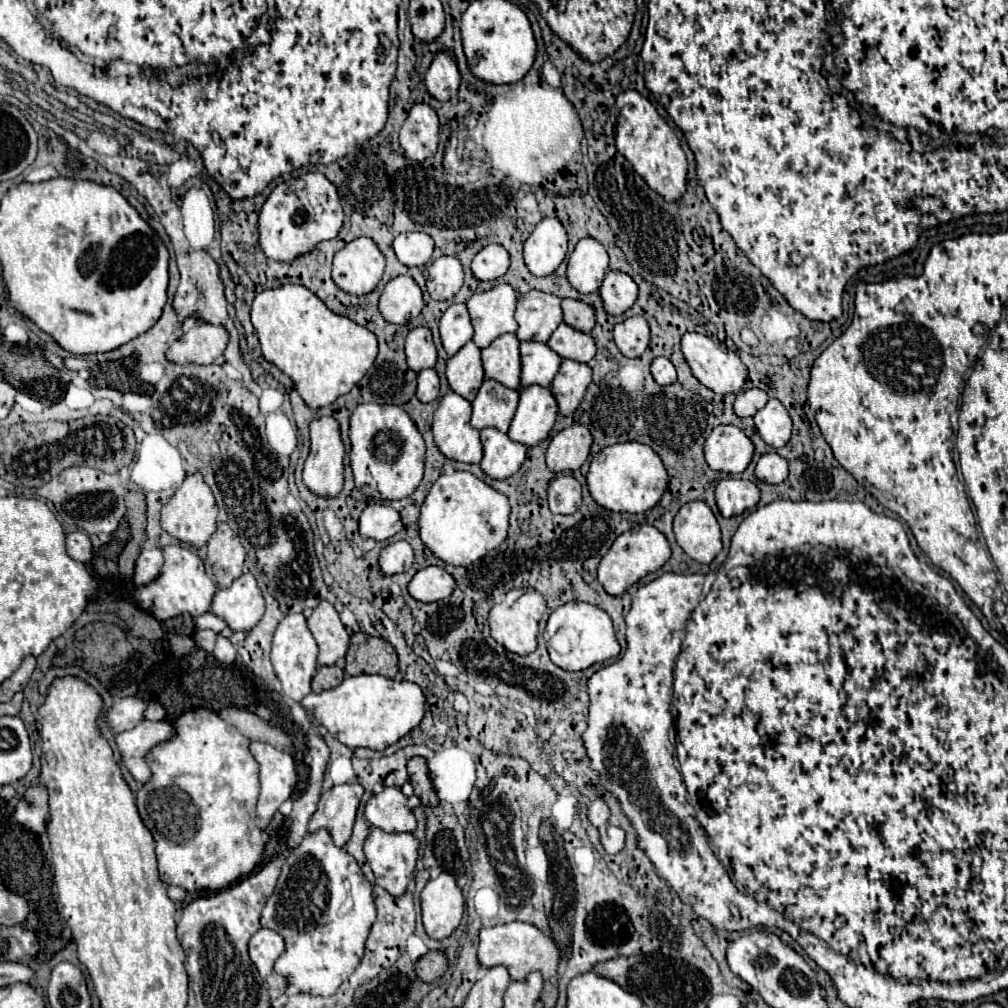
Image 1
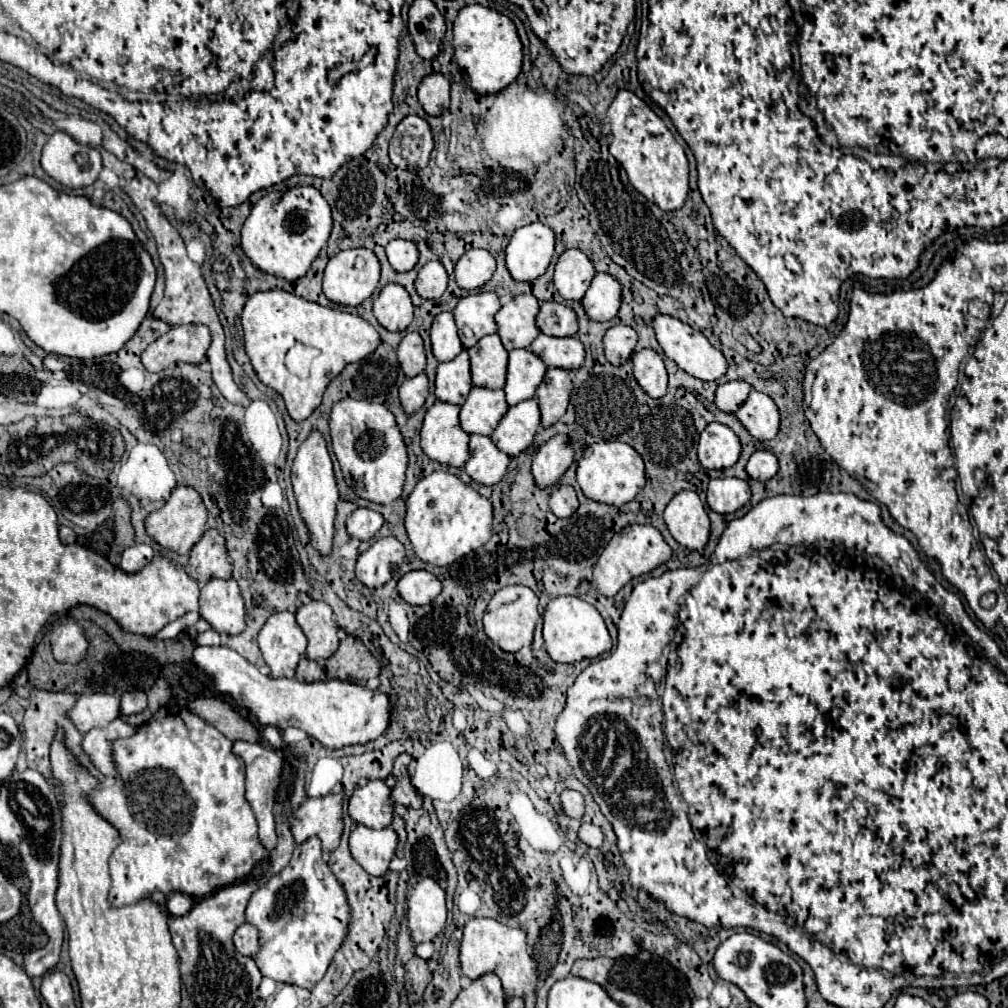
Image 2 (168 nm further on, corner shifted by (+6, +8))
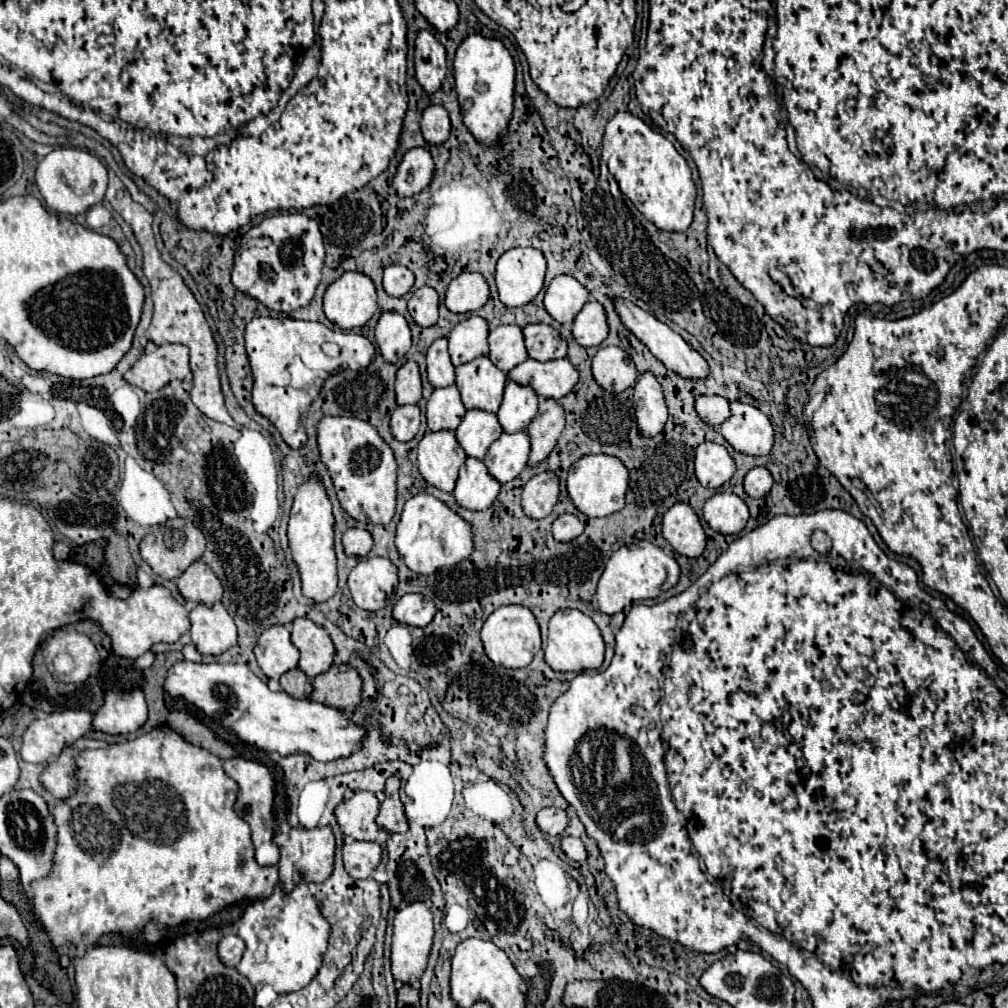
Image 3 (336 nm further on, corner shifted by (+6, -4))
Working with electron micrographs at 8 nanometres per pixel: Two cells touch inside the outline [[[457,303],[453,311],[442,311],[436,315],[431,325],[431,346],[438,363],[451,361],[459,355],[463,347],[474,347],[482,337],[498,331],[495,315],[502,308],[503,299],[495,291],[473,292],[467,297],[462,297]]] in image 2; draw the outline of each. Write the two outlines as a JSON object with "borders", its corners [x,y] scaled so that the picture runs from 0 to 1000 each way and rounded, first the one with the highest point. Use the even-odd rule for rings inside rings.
{"borders":[[[[491,289],[469,290],[453,301],[448,311],[459,344],[470,344],[478,334],[494,328],[491,313],[499,297]]],[[[438,309],[428,322],[427,336],[435,360],[447,358],[458,348],[458,337],[448,309]]]]}

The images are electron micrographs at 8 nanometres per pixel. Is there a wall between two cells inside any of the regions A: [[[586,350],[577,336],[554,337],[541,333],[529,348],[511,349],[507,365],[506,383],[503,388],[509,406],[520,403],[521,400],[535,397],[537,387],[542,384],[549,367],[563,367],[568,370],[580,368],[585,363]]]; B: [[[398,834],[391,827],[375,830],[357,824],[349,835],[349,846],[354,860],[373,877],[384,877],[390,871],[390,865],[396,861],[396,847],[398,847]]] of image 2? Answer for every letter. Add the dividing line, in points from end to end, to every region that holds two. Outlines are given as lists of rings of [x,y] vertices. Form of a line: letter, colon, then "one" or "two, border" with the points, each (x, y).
A: two, border (529, 348), (540, 357), (548, 367)
B: one

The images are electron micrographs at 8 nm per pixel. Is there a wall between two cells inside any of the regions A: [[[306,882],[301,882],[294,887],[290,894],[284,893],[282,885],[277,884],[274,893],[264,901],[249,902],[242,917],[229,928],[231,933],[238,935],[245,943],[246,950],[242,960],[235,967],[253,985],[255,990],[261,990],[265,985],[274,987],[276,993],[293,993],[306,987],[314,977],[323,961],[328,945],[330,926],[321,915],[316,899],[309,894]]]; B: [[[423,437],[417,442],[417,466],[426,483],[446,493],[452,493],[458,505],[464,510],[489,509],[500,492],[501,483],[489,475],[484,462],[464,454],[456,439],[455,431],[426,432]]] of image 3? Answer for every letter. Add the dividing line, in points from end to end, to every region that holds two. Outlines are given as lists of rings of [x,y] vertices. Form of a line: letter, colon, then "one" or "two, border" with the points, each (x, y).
A: one
B: two, border (467, 457), (459, 467), (452, 492)

